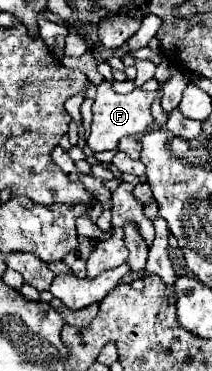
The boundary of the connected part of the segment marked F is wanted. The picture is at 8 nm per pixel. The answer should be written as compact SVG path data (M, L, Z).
M133 89L129 95L111 95L111 93L97 95L93 103L91 135L87 139L89 149L91 151L117 149L119 139L147 133L155 121L151 115L151 103L155 101L155 97L157 97L155 91L143 91L143 89Z

